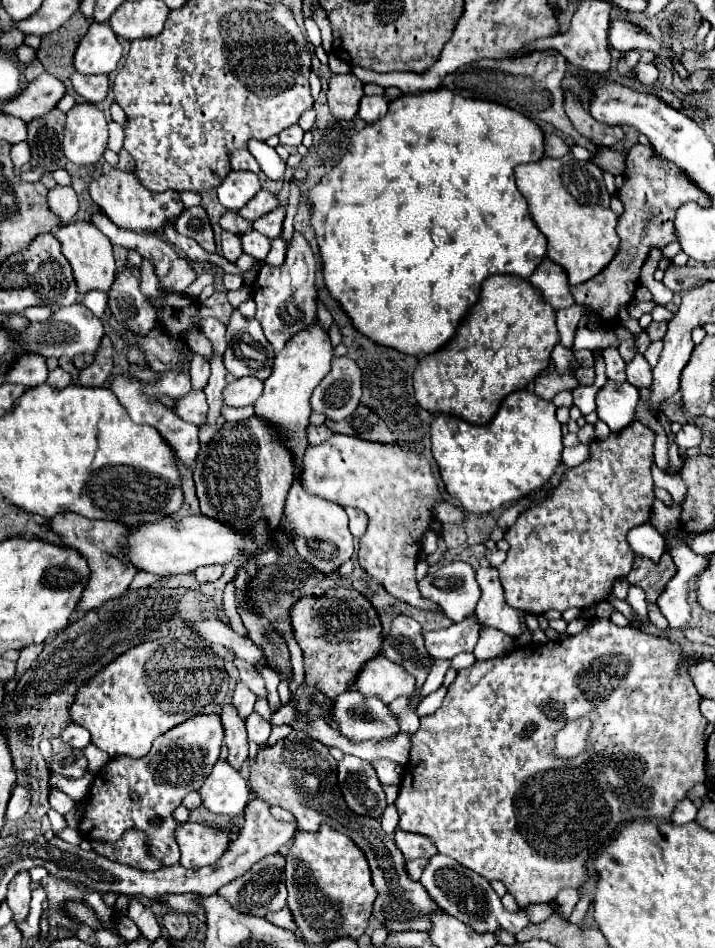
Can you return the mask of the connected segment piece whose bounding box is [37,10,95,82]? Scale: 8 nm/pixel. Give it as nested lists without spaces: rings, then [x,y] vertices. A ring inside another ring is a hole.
[[[77,10],[59,30],[45,34],[41,38],[37,56],[49,74],[59,78],[61,82],[69,80],[69,76],[75,72],[73,66],[75,50],[93,22],[95,22],[93,18],[85,18],[81,10]]]

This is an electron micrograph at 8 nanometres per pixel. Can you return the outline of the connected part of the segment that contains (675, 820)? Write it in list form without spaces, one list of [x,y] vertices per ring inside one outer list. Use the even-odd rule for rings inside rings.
[[[689,798],[681,800],[673,814],[671,814],[671,824],[687,824],[687,822],[693,822],[695,820],[695,814],[697,814],[697,808],[693,806],[693,802]]]

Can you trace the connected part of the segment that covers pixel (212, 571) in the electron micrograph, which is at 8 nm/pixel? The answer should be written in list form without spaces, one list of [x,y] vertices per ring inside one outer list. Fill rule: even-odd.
[[[203,566],[195,570],[195,578],[197,582],[215,582],[217,578],[221,578],[223,574],[223,566]]]

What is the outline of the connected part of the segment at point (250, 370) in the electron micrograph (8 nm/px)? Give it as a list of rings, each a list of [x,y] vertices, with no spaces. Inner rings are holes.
[[[235,310],[235,316],[231,316],[231,324],[227,326],[227,340],[225,368],[235,378],[255,376],[267,380],[267,376],[271,376],[275,352],[255,318],[249,320]]]

